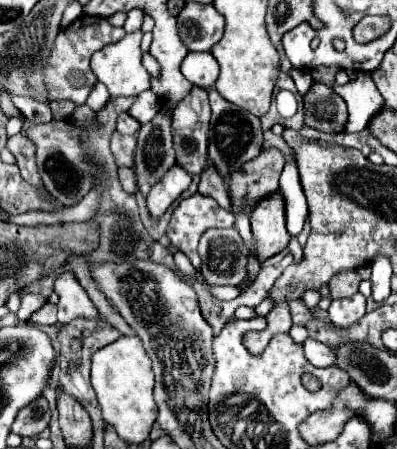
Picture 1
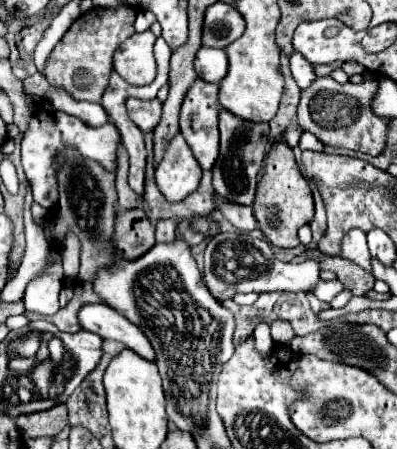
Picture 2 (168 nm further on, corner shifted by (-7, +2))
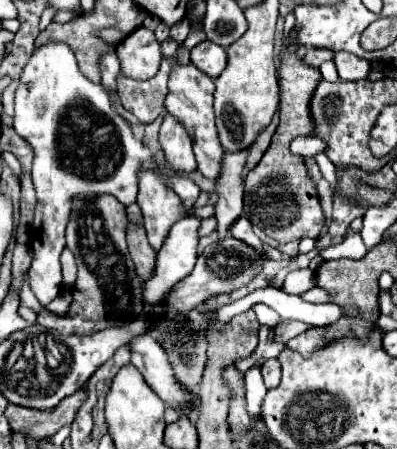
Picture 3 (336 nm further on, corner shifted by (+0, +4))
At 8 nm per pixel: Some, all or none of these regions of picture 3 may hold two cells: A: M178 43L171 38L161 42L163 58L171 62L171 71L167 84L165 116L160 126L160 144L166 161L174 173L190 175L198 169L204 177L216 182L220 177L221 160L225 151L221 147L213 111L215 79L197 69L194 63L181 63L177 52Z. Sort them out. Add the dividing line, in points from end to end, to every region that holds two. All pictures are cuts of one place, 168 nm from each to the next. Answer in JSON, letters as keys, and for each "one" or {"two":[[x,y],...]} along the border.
{"A":{"two":[[166,113],[170,113],[189,135],[197,168]]}}

